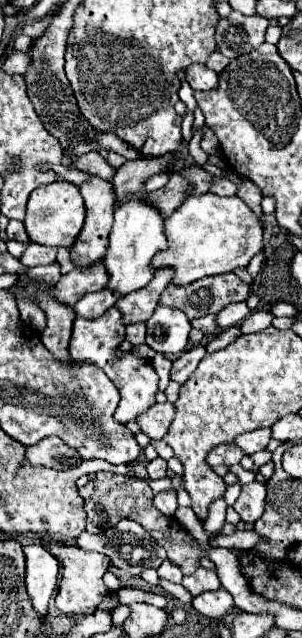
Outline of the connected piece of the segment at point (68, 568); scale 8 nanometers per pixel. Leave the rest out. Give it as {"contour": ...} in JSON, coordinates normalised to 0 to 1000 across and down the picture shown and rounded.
{"contour":[[[146,845],[146,854],[159,857],[159,864],[172,864],[192,873],[205,886],[205,908],[199,908],[199,923],[185,933],[185,951],[219,964],[305,964],[325,955],[325,948],[344,942],[344,936],[364,933],[364,923],[338,911],[338,901],[364,889],[364,876],[344,873],[338,867],[278,864],[252,854],[212,857],[185,851],[159,851],[152,845]]]}

